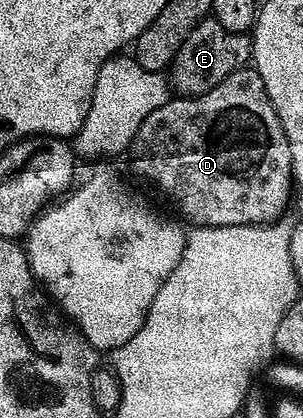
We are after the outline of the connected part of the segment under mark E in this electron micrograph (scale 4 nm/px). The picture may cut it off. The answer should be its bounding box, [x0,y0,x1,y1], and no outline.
[169,16,251,97]

